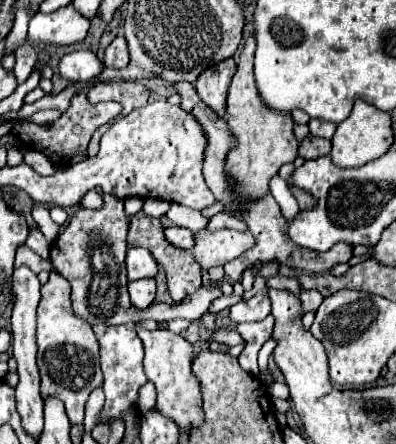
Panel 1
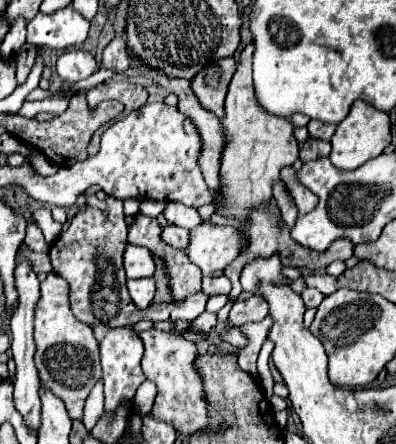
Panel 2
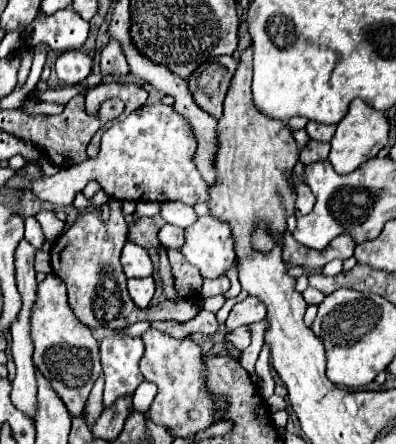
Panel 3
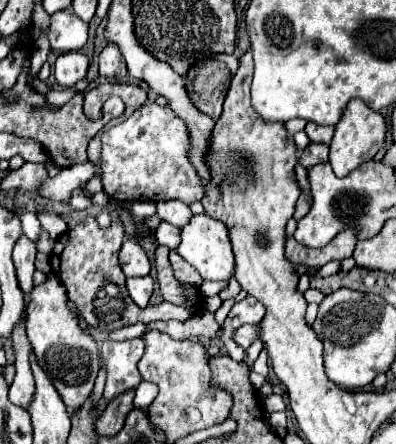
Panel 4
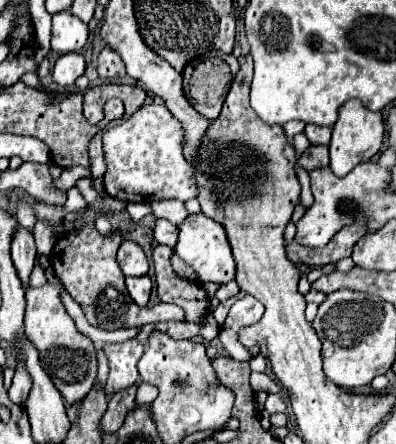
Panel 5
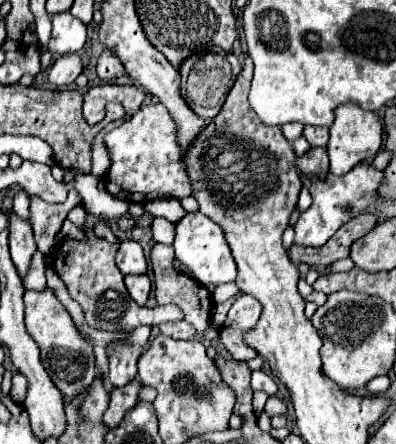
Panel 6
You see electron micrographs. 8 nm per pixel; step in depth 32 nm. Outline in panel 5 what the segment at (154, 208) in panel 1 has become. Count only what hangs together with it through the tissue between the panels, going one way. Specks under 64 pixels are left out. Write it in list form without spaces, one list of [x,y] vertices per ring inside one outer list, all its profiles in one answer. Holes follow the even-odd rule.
[[[130,202],[126,210],[128,210],[128,214],[130,214],[130,218],[132,218],[134,222],[138,222],[140,218],[144,218],[146,214],[152,214],[150,204],[146,204],[146,202]]]

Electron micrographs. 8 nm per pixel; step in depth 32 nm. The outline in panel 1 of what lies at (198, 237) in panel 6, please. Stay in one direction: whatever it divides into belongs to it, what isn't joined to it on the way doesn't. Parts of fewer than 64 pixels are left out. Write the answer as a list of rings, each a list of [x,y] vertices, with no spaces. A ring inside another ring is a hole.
[[[200,230],[196,232],[196,248],[192,254],[196,260],[206,266],[224,266],[226,262],[238,258],[244,250],[250,250],[254,246],[254,236],[250,232],[238,232],[238,230],[218,230],[208,232]],[[236,238],[236,242],[234,242]]]

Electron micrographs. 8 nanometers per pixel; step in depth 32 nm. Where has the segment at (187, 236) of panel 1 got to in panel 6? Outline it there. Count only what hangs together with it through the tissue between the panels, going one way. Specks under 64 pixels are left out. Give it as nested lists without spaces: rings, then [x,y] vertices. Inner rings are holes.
[[[154,218],[154,222],[152,222],[152,236],[160,244],[174,244],[176,226],[172,222],[168,222],[166,218]]]

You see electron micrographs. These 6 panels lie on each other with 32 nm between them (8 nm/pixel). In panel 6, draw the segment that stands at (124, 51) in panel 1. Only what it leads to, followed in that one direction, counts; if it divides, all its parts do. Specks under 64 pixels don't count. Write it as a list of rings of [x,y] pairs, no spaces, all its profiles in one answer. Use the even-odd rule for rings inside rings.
[[[104,50],[104,52],[100,54],[96,68],[98,68],[98,76],[100,76],[102,80],[120,78],[120,76],[126,74],[126,72],[124,72],[124,66],[120,64],[120,58],[116,58],[116,54],[110,52],[110,50]]]

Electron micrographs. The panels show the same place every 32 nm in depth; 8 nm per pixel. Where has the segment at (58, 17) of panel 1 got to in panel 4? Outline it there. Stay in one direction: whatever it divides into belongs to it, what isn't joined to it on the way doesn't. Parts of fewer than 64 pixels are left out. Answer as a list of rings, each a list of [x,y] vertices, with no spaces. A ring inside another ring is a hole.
[[[60,10],[50,16],[48,40],[52,50],[60,54],[80,50],[88,40],[88,24],[72,10]]]

